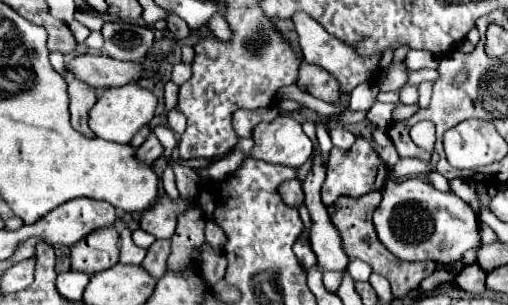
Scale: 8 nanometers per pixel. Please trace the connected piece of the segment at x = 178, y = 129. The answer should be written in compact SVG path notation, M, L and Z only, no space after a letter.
M172 109L172 111L168 113L168 127L170 127L174 133L182 135L184 129L186 129L186 117L184 117L182 113L178 113L178 109Z

